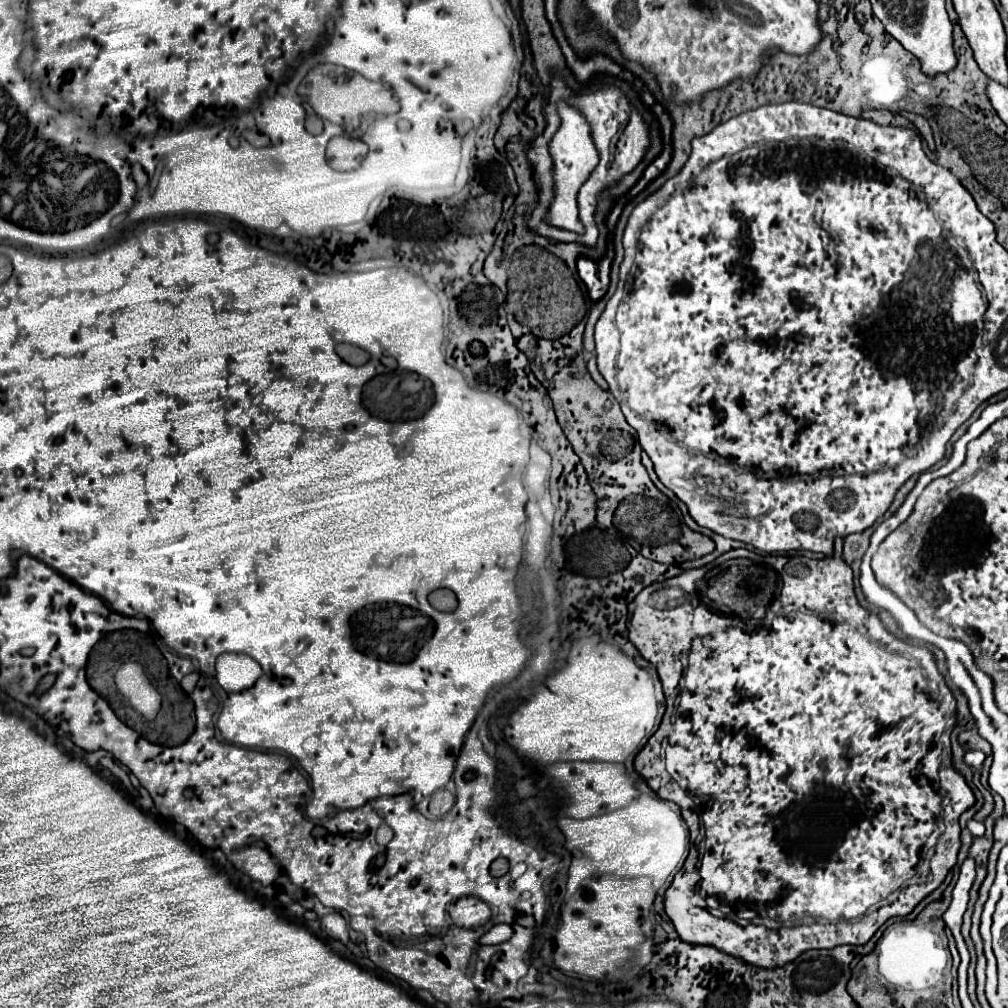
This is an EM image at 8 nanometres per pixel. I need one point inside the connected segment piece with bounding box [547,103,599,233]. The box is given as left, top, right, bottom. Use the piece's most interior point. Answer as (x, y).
(574, 156)

